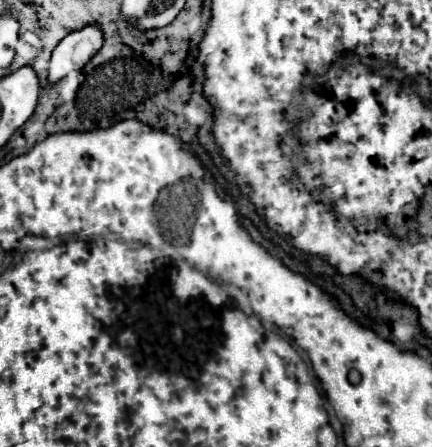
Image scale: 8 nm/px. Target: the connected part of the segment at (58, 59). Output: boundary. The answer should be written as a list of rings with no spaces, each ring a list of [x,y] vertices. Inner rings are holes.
[[[86,25],[80,31],[66,35],[52,51],[48,65],[48,83],[54,85],[70,71],[82,71],[84,65],[102,47],[102,31],[98,25]]]

